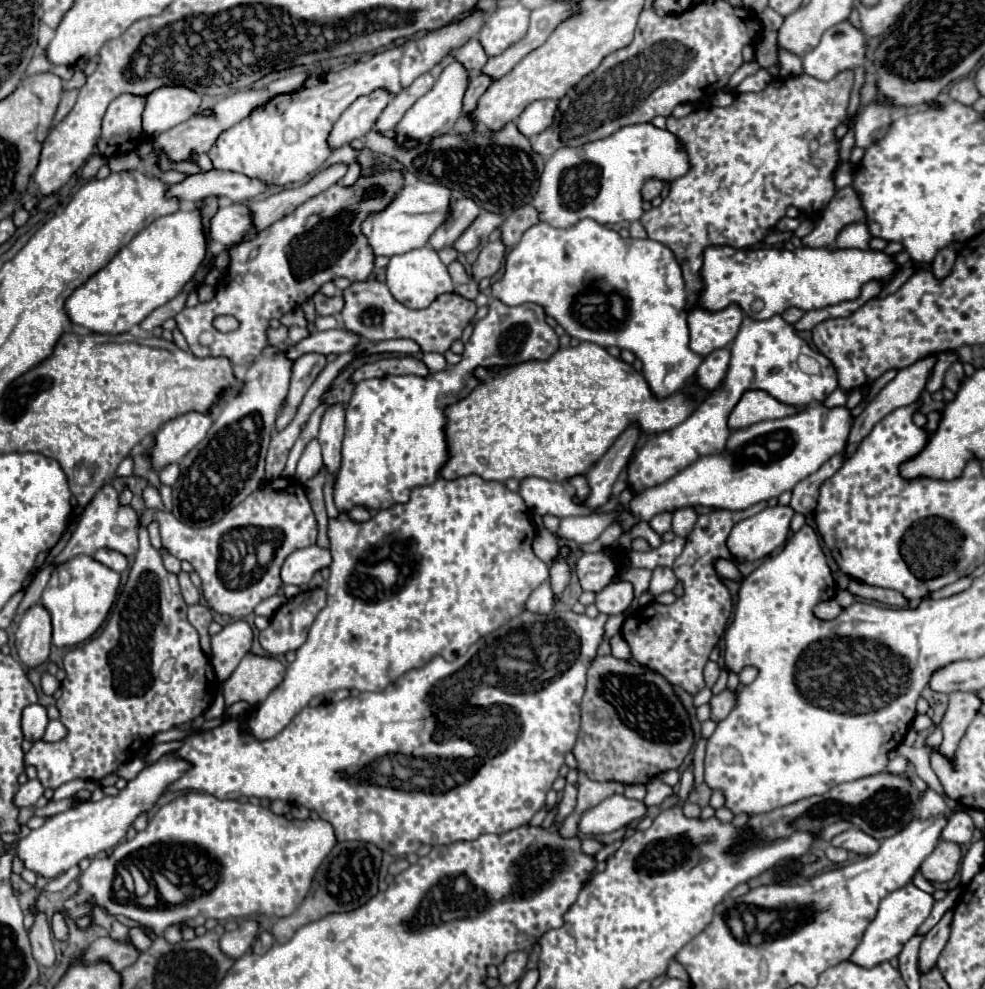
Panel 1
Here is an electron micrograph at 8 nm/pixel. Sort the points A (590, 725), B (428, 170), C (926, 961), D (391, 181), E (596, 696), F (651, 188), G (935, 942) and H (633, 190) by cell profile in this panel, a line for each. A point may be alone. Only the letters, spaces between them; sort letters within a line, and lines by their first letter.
A E
B
C G
D
F
H

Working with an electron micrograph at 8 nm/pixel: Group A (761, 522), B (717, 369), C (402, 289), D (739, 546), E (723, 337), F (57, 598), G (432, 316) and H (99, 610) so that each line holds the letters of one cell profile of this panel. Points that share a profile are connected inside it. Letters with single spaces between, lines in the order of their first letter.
A D
B
C
E
F H
G

